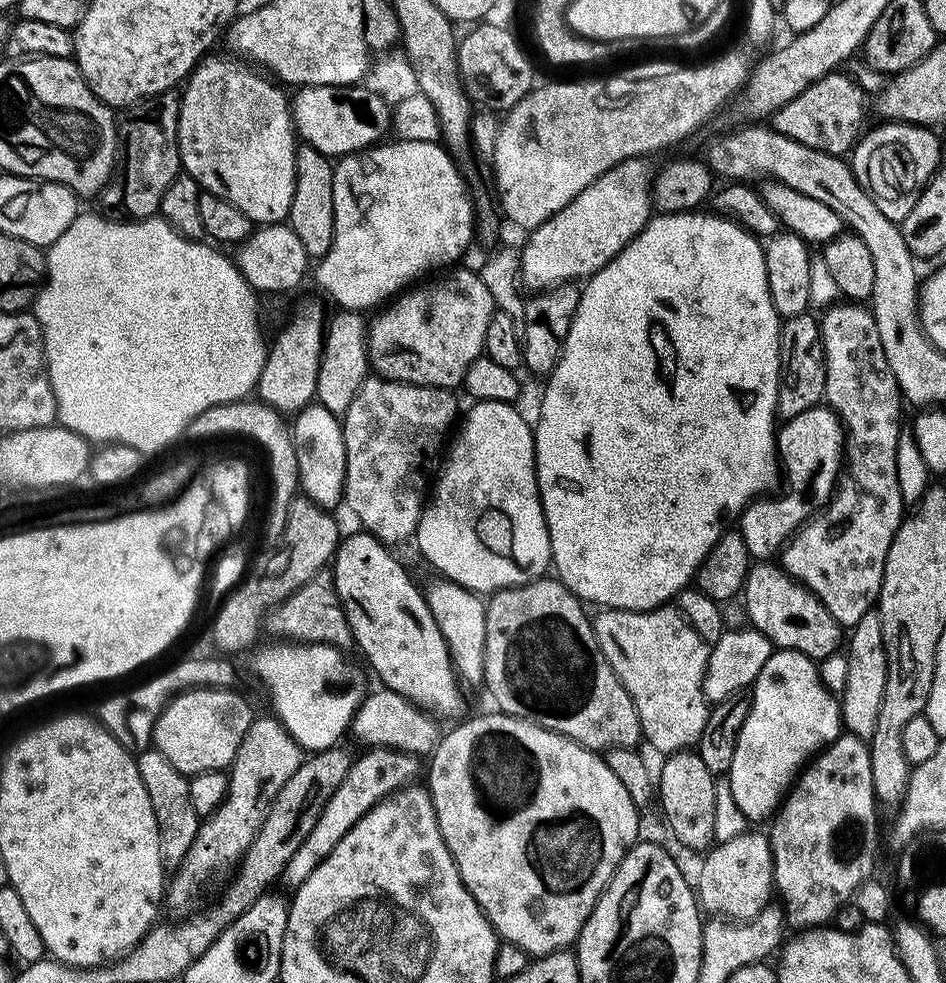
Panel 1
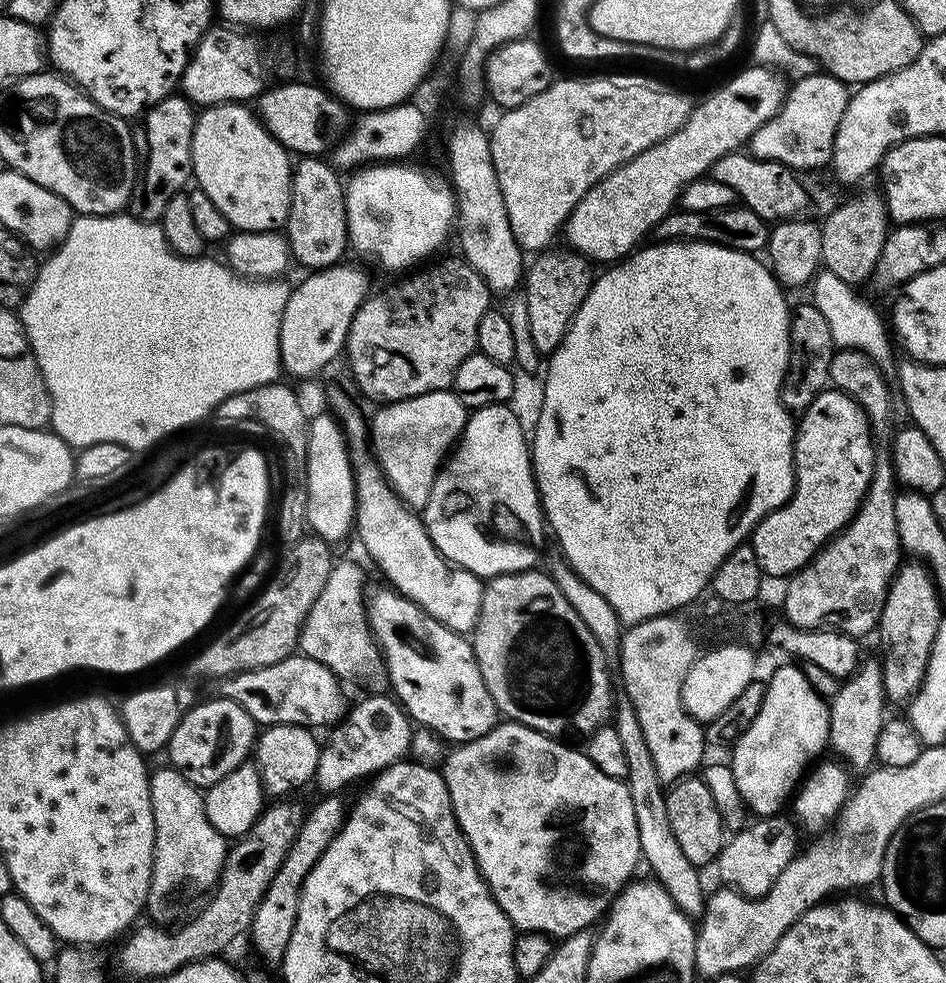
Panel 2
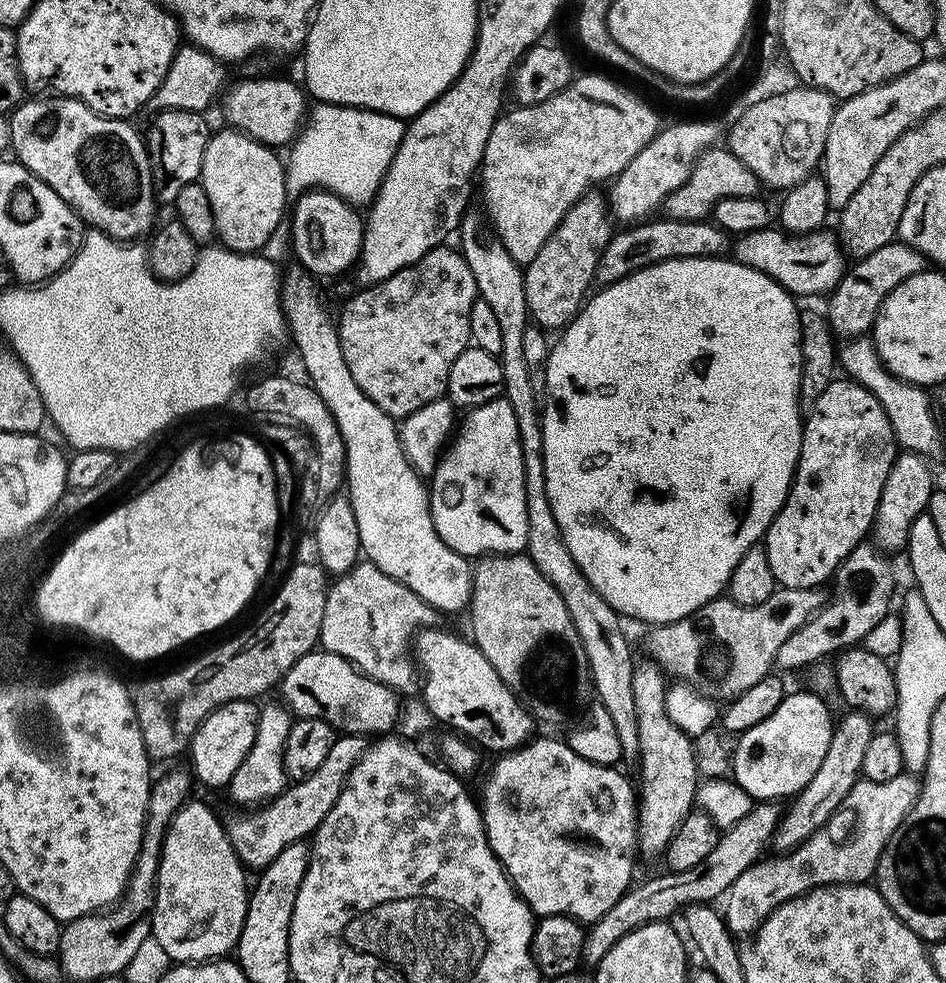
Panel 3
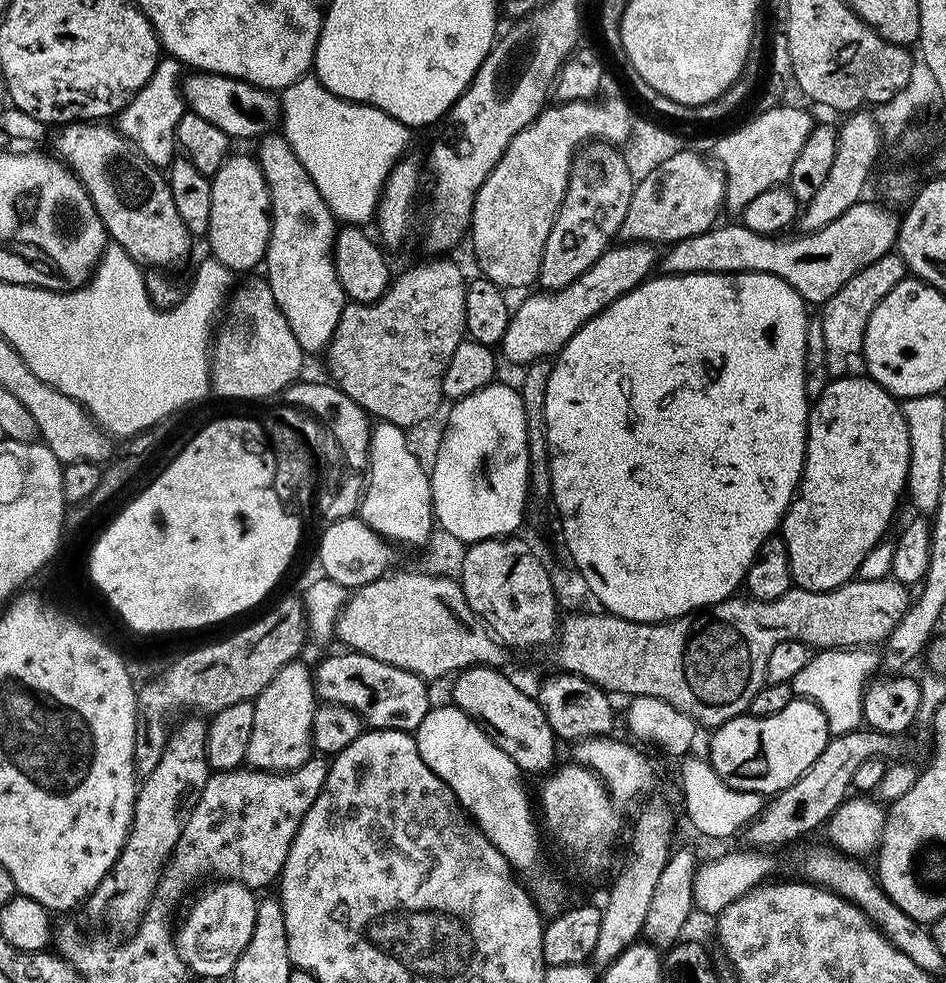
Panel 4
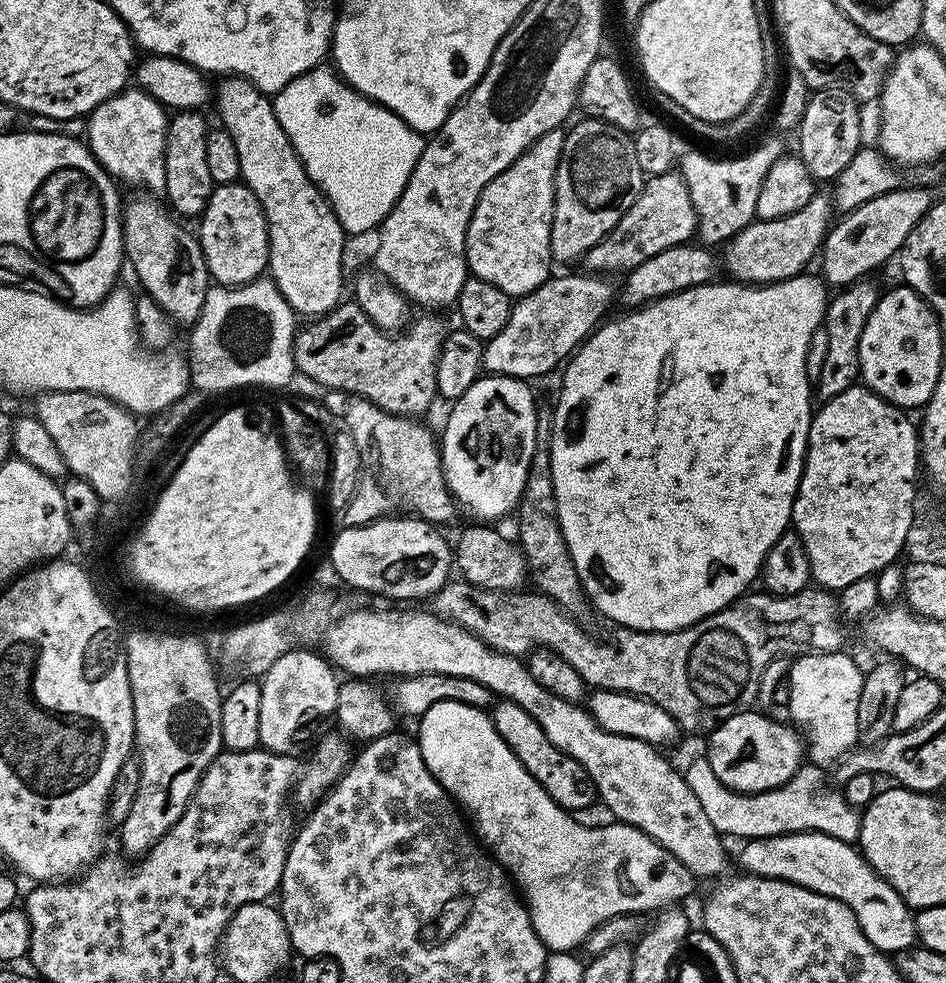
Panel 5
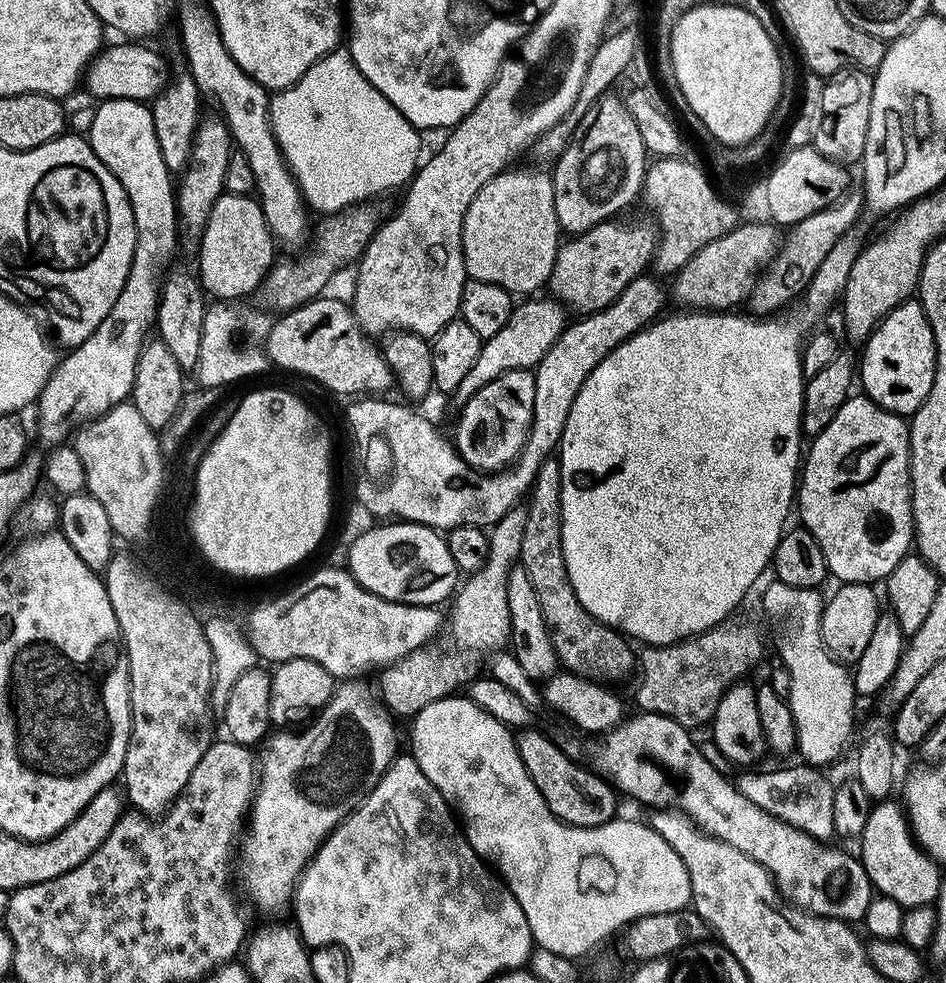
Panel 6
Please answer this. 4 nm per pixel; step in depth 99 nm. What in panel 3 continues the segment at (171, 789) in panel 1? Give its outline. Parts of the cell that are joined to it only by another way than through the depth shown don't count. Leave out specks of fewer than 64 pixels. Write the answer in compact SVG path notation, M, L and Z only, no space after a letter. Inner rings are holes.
M195 798L189 799L174 814L174 818L168 824L167 830L164 832L164 845L160 850L160 861L158 862L158 870L156 871L156 897L154 898L154 906L152 907L152 935L151 939L156 940L156 944L172 959L176 964L207 964L210 960L218 960L227 957L229 953L235 949L242 926L246 922L246 910L248 909L248 894L250 891L249 881L244 881L245 865L239 856L232 849L232 842L228 839L225 825L220 825L215 814L207 808L200 800Z

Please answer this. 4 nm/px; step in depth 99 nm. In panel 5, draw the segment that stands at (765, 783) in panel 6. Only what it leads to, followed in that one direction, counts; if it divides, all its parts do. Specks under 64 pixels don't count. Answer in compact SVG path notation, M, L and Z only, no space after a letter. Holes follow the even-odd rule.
M700 754L692 759L687 770L684 770L684 777L691 792L701 803L706 818L721 835L727 836L728 834L738 836L742 838L741 840L749 840L812 830L834 836L838 840L855 843L860 837L861 813L853 808L852 804L846 802L841 791L832 790L824 782L824 772L825 769L821 765L806 762L782 786L762 792L738 793L718 782L717 775L714 774L708 758Z

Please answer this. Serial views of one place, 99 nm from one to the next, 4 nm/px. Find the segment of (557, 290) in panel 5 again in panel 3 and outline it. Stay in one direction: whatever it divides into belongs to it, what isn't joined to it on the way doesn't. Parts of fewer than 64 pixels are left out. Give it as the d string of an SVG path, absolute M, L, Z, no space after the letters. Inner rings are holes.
M648 218L643 222L617 231L606 246L596 267L596 280L601 285L613 284L651 264L666 262L673 258L694 258L695 256L723 257L730 248L730 236L715 223L703 220L670 220Z

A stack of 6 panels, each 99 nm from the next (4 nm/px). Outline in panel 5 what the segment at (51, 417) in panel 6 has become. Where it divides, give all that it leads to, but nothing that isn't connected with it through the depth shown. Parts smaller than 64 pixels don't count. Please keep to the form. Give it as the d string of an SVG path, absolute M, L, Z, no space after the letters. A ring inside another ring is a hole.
M129 86L117 96L102 102L87 117L86 143L92 155L117 181L137 184L137 189L152 194L163 193L166 186L166 130L169 113L150 93L138 86Z

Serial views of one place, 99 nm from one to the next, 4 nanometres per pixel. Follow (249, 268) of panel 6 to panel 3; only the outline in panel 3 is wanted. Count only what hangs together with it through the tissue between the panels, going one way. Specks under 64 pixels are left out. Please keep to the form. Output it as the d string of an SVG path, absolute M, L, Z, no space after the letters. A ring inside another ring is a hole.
M227 130L211 137L206 148L206 158L202 164L202 174L198 183L210 194L210 207L214 209L214 222L219 243L232 252L256 254L276 232L280 219L285 219L290 204L290 189L286 179L286 168L275 151L267 144L250 138L244 132Z

